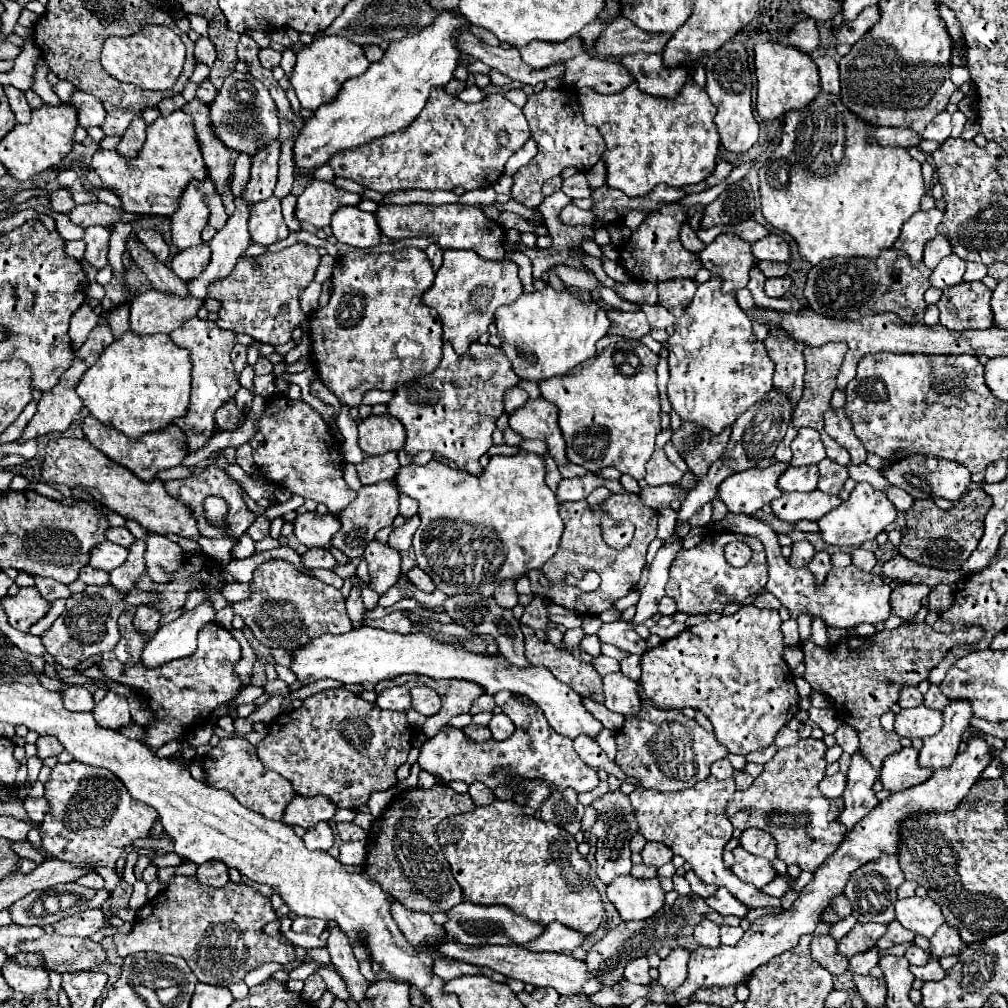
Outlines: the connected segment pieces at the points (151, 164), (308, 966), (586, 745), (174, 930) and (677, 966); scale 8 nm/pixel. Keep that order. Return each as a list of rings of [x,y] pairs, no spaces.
[[[174,111],[168,117],[158,117],[146,129],[146,143],[140,151],[138,161],[124,161],[116,151],[96,151],[92,157],[92,169],[98,173],[102,183],[110,187],[124,211],[148,213],[170,217],[180,207],[180,197],[192,179],[206,177],[206,165],[196,141],[192,117],[184,111]]]
[[[304,963],[299,967],[295,968],[289,973],[289,977],[296,980],[305,981],[310,975],[317,972],[320,967],[323,967],[323,964],[317,963]]]
[[[576,737],[574,739],[574,749],[588,767],[604,769],[606,773],[612,773],[618,779],[626,779],[626,775],[620,771],[620,767],[606,757],[606,753],[600,749],[600,745],[596,741],[588,741],[588,737]]]
[[[176,875],[170,879],[168,889],[158,893],[154,899],[150,899],[138,913],[134,929],[126,935],[114,935],[114,943],[120,957],[126,957],[130,953],[138,951],[156,951],[156,953],[170,953],[176,957],[184,957],[188,961],[188,967],[198,977],[200,983],[228,987],[232,983],[240,983],[246,973],[254,971],[256,967],[264,963],[290,963],[296,959],[294,947],[290,943],[280,943],[278,937],[264,937],[262,925],[272,921],[274,909],[270,905],[270,899],[258,893],[248,883],[228,883],[224,889],[204,889],[204,885],[196,885],[194,877]]]
[[[686,947],[672,949],[670,955],[660,961],[658,983],[664,985],[666,989],[676,989],[676,985],[682,985],[684,977],[686,977],[688,955],[690,955],[690,951]]]

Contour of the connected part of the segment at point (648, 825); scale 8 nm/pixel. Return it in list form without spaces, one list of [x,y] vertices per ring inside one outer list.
[[[712,775],[704,779],[702,783],[678,791],[678,793],[660,793],[654,789],[642,789],[636,787],[630,793],[630,803],[638,821],[638,833],[646,837],[646,841],[658,841],[668,845],[676,855],[684,857],[686,863],[692,865],[692,871],[706,883],[714,883],[718,887],[726,887],[734,897],[744,901],[748,909],[756,907],[780,907],[782,899],[770,897],[762,893],[760,889],[742,883],[724,863],[722,863],[722,853],[724,845],[732,837],[732,823],[726,815],[726,803],[734,795],[736,783],[734,779],[724,779],[718,781]]]

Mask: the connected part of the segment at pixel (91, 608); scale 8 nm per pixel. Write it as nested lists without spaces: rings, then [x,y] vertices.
[[[88,585],[82,593],[72,593],[66,599],[64,613],[52,623],[52,627],[42,633],[42,643],[46,651],[64,667],[76,667],[92,655],[112,651],[120,639],[118,633],[118,617],[128,605],[144,605],[152,601],[152,593],[140,593],[132,589],[128,593],[118,591],[114,585]]]

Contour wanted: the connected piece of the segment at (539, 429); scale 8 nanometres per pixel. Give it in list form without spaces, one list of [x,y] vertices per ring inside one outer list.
[[[530,399],[510,415],[510,427],[524,439],[540,439],[548,445],[548,455],[558,467],[568,465],[566,443],[558,427],[558,409],[546,399]]]

